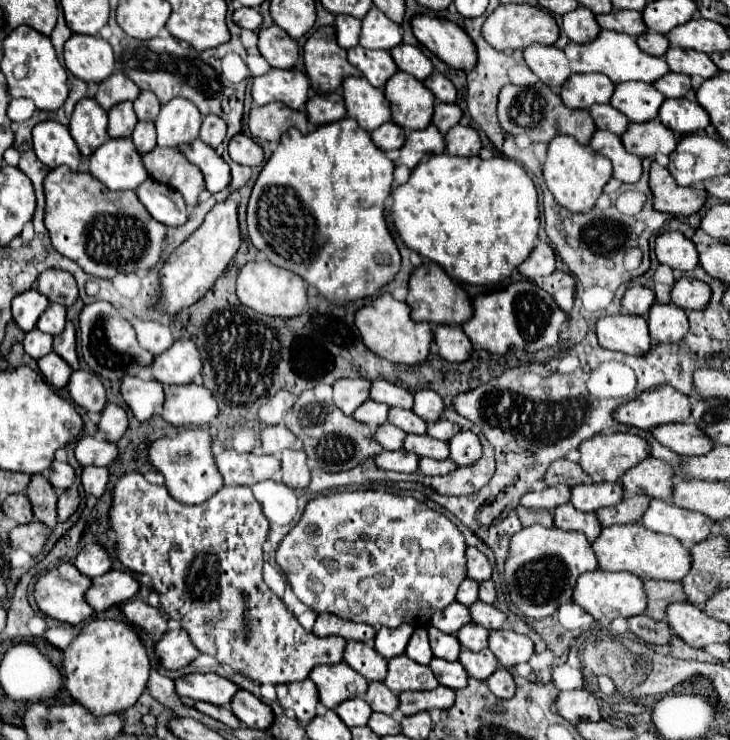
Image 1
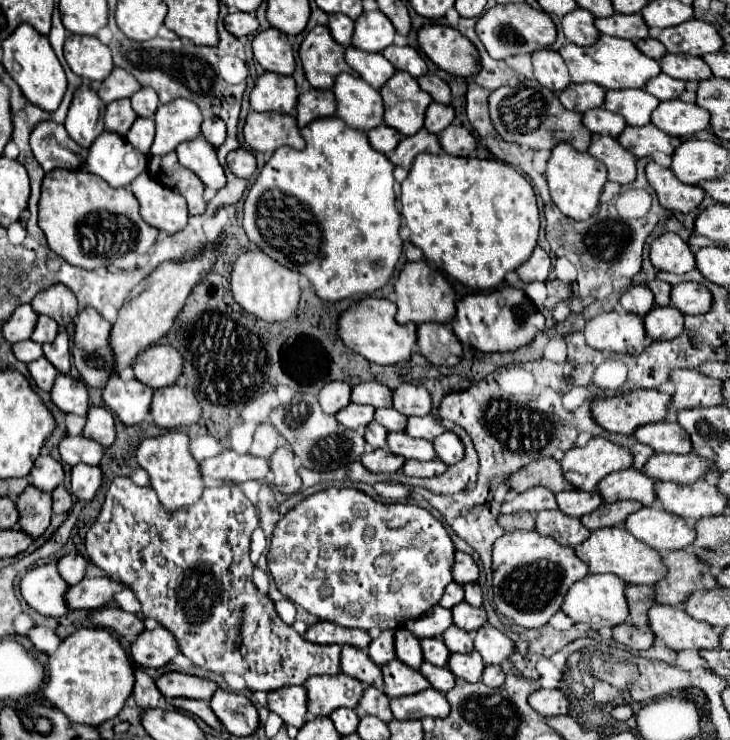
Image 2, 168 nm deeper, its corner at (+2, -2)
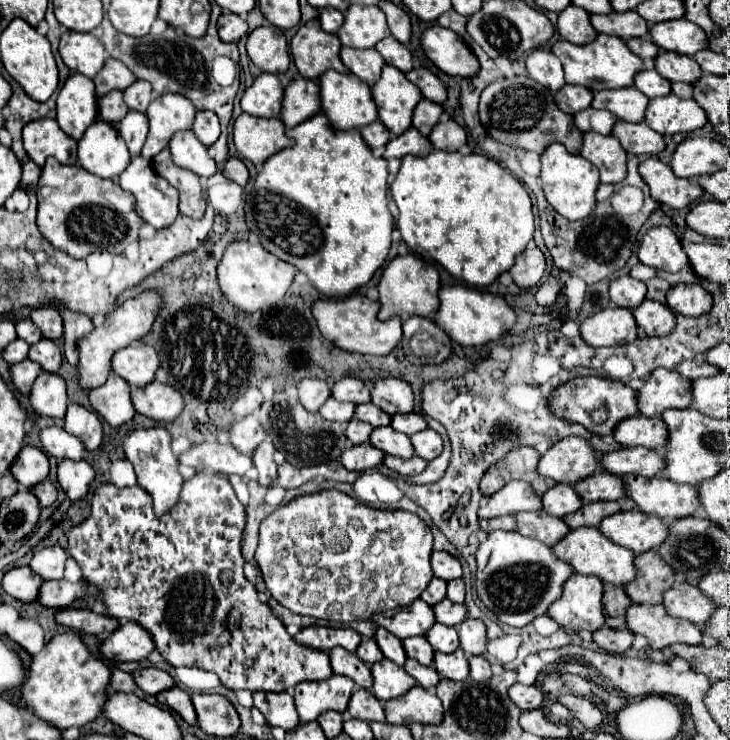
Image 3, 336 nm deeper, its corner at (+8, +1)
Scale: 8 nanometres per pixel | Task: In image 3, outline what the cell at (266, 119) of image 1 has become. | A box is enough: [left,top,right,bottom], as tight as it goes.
[233,112,293,166]

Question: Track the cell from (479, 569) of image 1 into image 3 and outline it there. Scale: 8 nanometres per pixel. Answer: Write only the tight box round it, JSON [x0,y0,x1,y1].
[431,552,463,582]

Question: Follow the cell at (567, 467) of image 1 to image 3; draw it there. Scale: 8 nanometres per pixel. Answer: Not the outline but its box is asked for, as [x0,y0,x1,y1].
[479,446,557,496]

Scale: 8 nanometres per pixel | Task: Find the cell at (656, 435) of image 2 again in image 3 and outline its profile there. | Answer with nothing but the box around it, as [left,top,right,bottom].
[613,414,669,450]

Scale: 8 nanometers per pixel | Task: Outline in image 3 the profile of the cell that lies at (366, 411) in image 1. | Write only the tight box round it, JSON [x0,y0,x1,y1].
[319,398,355,422]

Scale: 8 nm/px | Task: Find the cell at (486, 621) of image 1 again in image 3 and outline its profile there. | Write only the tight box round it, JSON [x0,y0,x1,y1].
[433,600,467,626]

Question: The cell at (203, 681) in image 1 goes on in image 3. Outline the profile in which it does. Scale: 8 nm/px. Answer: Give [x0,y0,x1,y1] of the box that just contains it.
[133,668,175,696]

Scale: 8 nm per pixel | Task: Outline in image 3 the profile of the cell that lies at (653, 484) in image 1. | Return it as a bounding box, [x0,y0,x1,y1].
[573,470,625,502]

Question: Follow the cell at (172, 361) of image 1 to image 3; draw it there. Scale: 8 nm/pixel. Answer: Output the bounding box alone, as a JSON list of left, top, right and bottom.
[113,342,161,386]

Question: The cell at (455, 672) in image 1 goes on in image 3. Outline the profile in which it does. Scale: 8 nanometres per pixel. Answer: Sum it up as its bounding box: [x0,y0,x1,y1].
[403,658,441,690]

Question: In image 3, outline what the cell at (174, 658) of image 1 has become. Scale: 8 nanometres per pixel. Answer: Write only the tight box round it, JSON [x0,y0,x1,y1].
[101,622,155,662]

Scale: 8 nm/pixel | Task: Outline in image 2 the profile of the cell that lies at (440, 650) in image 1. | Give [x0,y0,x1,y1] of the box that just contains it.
[421,639,449,667]

